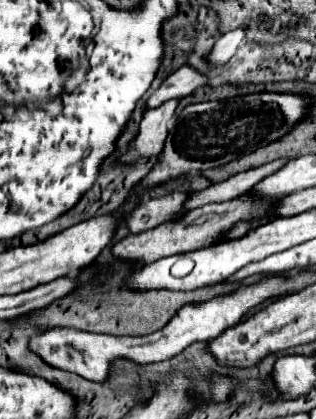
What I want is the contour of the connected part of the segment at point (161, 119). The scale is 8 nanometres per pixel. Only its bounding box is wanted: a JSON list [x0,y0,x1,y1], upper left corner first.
[122,100,180,164]

